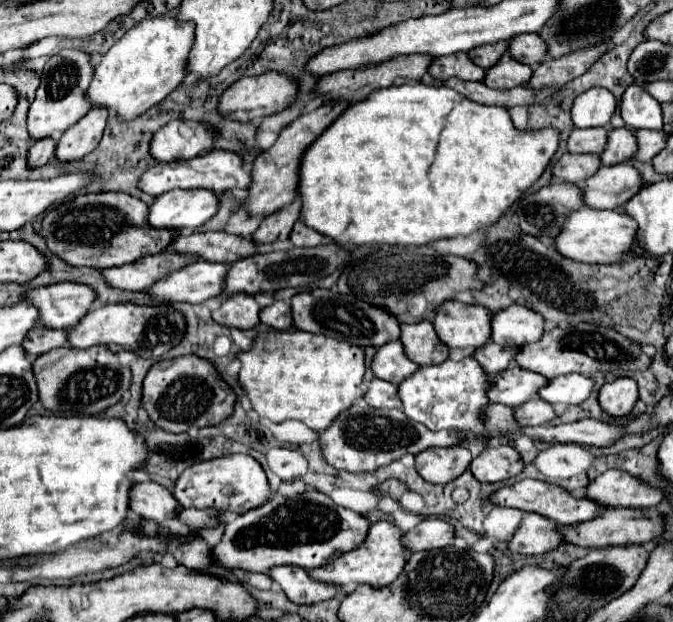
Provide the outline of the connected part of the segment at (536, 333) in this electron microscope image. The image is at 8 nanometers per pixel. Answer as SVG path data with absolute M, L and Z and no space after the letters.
M511 305L493 315L493 341L499 345L517 345L539 341L545 331L545 319L541 313Z

